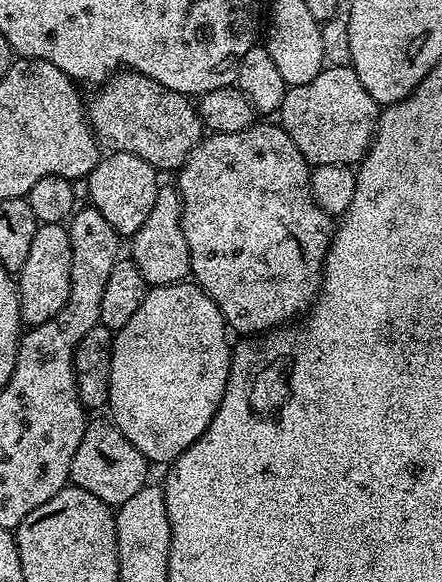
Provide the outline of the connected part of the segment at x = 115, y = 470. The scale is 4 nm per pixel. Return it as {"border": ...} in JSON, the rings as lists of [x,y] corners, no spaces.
{"border":[[[92,421],[87,431],[81,436],[81,444],[73,456],[70,481],[74,485],[85,488],[85,492],[93,492],[97,500],[106,506],[118,508],[129,496],[136,495],[143,486],[148,485],[147,469],[149,463],[129,440],[110,421]]]}

